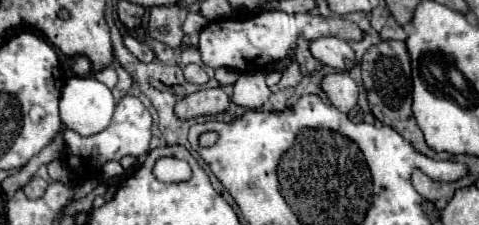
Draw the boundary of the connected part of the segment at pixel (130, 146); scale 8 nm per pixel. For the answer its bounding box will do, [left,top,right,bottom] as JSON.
[63,95,153,179]

